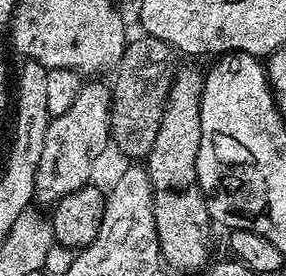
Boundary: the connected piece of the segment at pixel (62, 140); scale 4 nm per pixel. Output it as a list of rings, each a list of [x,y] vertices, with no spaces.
[[[102,81],[83,82],[76,101],[65,113],[53,116],[44,137],[44,150],[40,153],[40,165],[36,165],[34,197],[40,204],[59,203],[68,193],[87,186],[91,182],[94,162],[105,153],[110,142],[110,97],[111,88]]]

